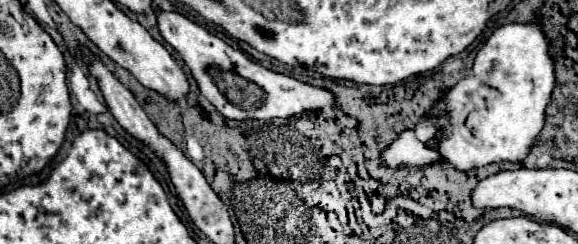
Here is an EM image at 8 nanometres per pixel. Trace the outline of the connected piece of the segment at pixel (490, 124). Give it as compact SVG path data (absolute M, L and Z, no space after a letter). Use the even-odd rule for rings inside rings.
M529 23L529 25L503 25L493 31L493 35L485 41L481 51L475 57L473 63L473 79L461 79L453 89L445 93L445 99L441 99L431 115L443 115L447 113L447 125L449 125L449 135L437 133L439 139L439 149L433 151L425 147L419 139L413 139L413 131L403 131L383 153L381 159L387 167L399 167L399 165L431 165L437 159L447 159L453 163L457 169L467 171L473 167L483 167L489 163L499 163L499 161L521 161L529 149L535 143L535 137L539 135L539 129L543 127L543 117L545 117L545 107L551 97L551 89L555 85L555 73L553 73L553 61L547 53L547 41L545 35L539 27L539 23ZM487 85L499 93L497 99L483 99L479 95L479 89Z

